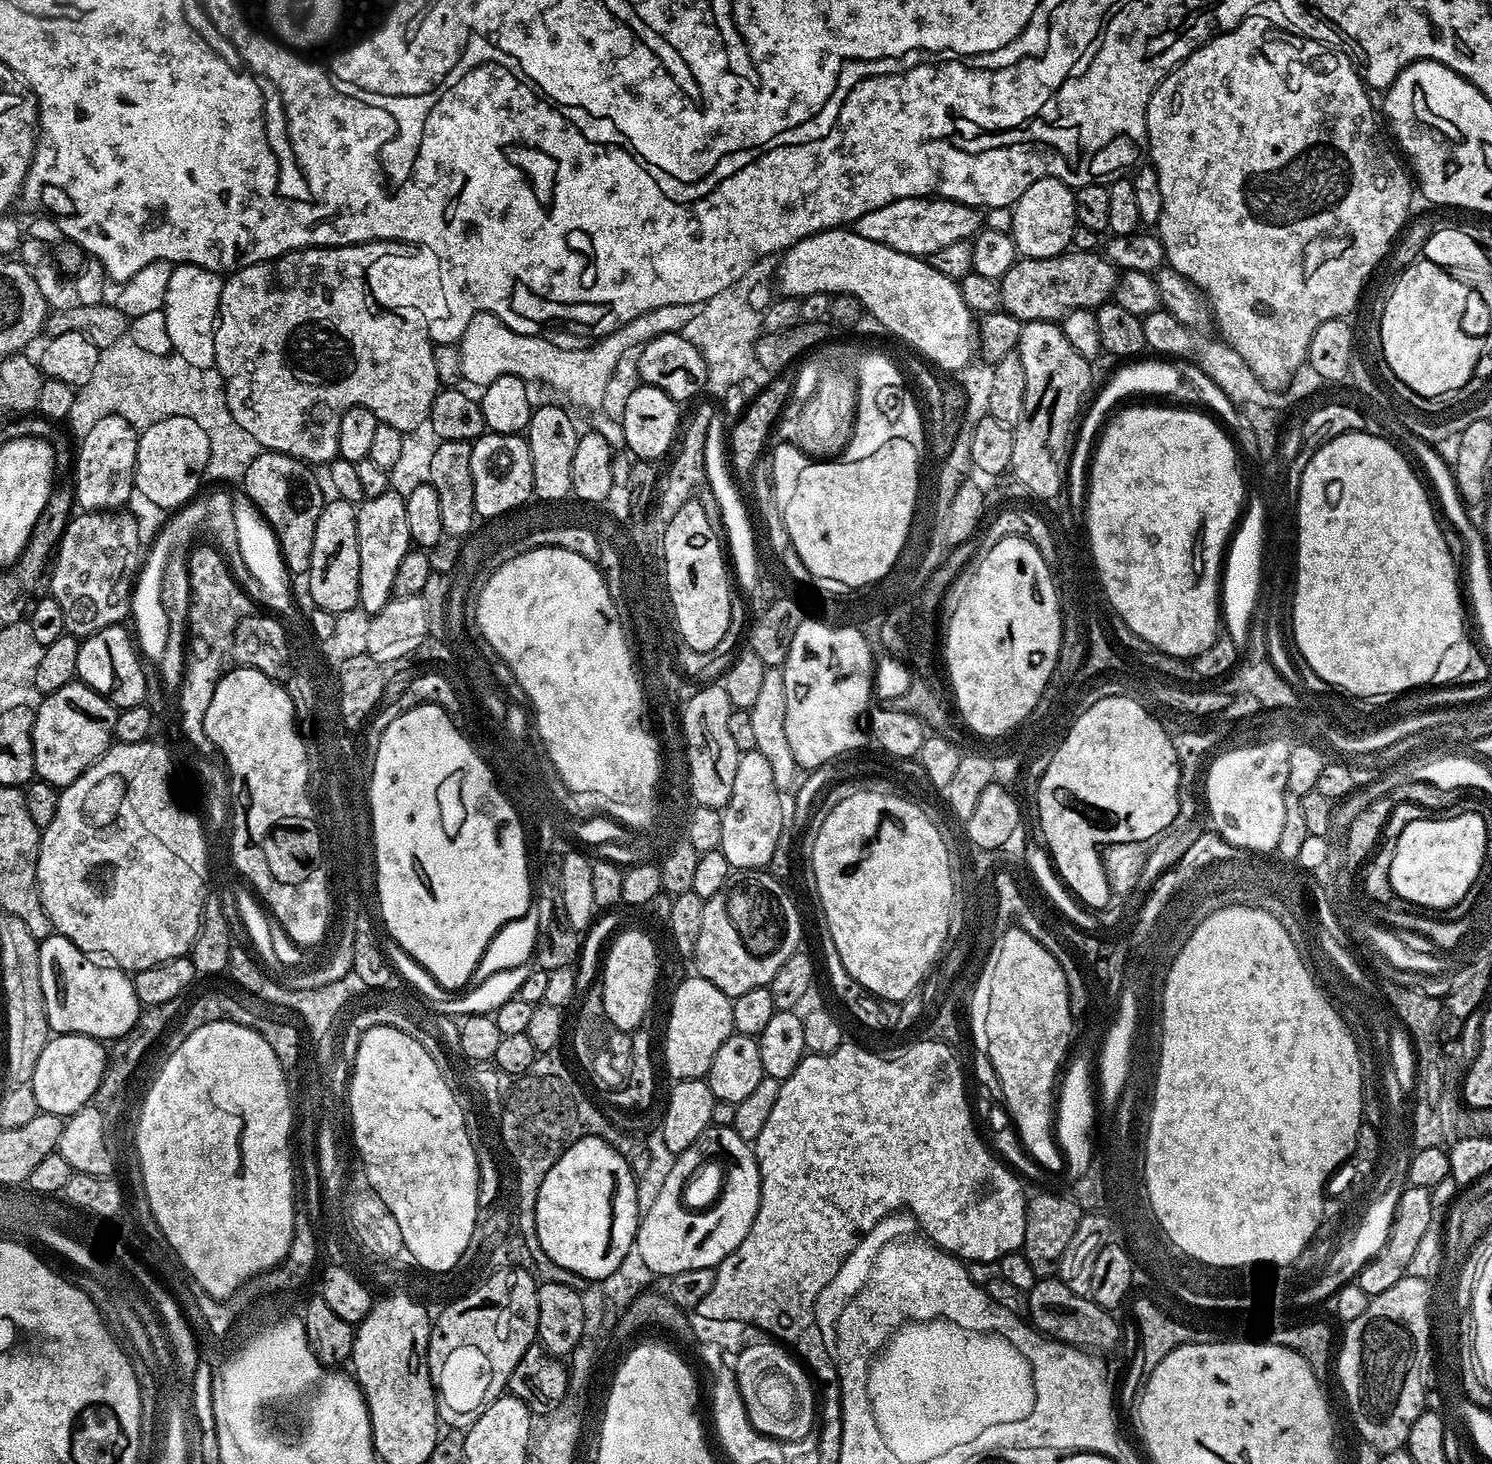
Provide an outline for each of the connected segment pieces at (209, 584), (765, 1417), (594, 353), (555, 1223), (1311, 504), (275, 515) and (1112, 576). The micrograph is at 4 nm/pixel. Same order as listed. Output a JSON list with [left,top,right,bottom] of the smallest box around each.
[[178,543,253,744],[732,1341,818,1441],[458,304,697,409],[537,1137,642,1282],[1296,431,1466,695],[242,451,326,573],[1086,408,1244,658]]

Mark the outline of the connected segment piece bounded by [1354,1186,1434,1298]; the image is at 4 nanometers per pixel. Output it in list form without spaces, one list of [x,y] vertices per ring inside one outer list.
[[[1405,1187],[1398,1198],[1385,1245],[1374,1254],[1372,1259],[1362,1265],[1354,1279],[1354,1282],[1365,1291],[1369,1298],[1390,1290],[1390,1286],[1394,1286],[1394,1282],[1407,1276],[1407,1266],[1421,1237],[1425,1236],[1426,1230],[1430,1230],[1434,1226],[1432,1215],[1434,1215],[1434,1209],[1431,1191],[1427,1188]]]

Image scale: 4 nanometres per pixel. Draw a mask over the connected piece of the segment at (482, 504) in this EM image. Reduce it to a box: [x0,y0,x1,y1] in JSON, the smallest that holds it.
[470,431,533,518]

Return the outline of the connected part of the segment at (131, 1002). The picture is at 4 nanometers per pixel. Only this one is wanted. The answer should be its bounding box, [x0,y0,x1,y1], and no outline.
[38,934,142,1042]

